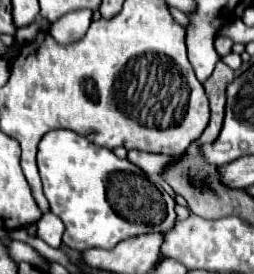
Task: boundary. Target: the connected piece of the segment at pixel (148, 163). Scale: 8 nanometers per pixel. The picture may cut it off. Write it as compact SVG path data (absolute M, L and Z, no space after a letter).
M139 150L128 151L127 158L131 163L140 167L147 177L160 175L164 165L168 165L168 161L172 161L172 155L148 153Z

